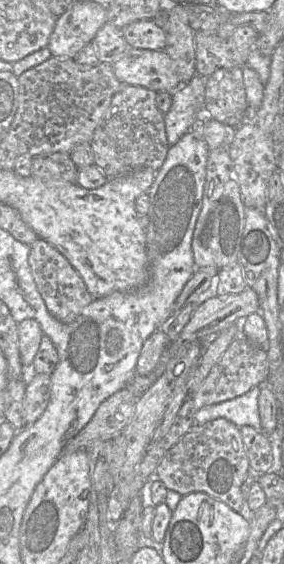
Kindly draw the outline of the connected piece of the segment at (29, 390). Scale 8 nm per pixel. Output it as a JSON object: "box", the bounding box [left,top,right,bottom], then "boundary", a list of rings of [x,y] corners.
{"box":[22,365,51,425],"boundary":[[[22,365],[23,378],[26,381],[26,394],[24,399],[24,418],[26,425],[33,424],[44,413],[51,395],[51,375],[34,373],[33,366],[28,368]]]}

